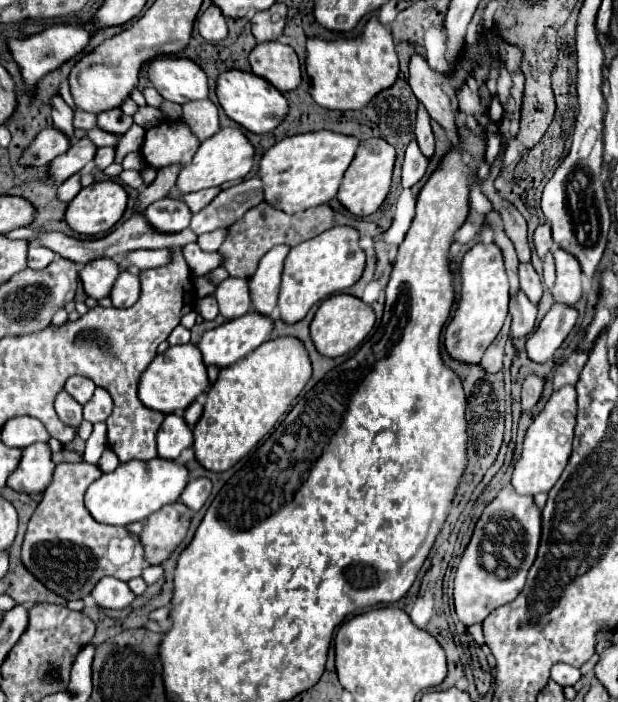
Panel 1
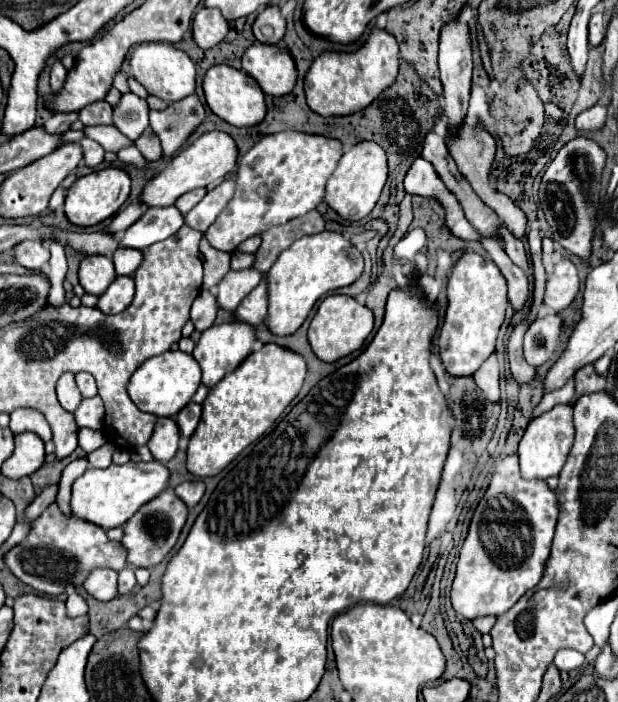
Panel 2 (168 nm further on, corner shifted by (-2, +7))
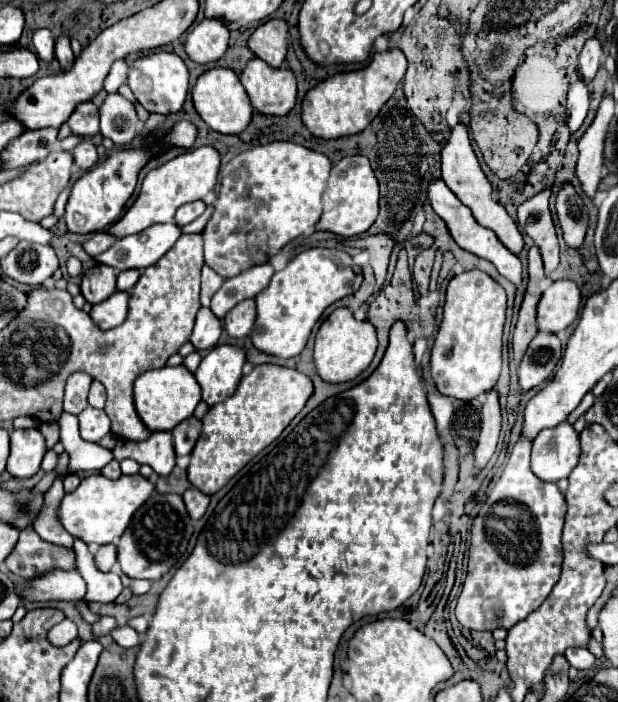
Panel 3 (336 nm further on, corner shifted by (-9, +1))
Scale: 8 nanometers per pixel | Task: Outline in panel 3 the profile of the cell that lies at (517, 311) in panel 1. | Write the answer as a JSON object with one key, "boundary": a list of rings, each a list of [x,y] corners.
{"boundary":[[[434,178],[434,180],[428,184],[428,200],[430,200],[432,210],[446,222],[446,226],[448,226],[452,238],[456,240],[456,244],[458,244],[460,248],[464,248],[464,250],[468,250],[468,252],[472,252],[472,254],[476,254],[476,256],[480,256],[480,258],[492,262],[492,264],[498,268],[498,272],[500,272],[504,278],[508,278],[512,284],[518,286],[518,284],[522,282],[522,264],[520,264],[520,260],[518,260],[514,254],[510,254],[510,250],[506,250],[506,246],[502,246],[502,242],[498,240],[498,236],[496,236],[492,230],[486,230],[484,226],[478,226],[478,222],[474,222],[474,216],[470,214],[470,208],[464,206],[464,204],[454,196],[454,192],[452,192],[440,178]]]}

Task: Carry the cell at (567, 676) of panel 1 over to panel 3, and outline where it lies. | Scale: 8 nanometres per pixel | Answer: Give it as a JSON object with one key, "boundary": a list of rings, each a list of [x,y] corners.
{"boundary":[[[568,648],[564,656],[570,662],[570,666],[574,666],[576,670],[588,670],[596,660],[586,648]]]}

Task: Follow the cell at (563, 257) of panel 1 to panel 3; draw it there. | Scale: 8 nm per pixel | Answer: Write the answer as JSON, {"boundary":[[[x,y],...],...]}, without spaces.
{"boundary":[[[554,280],[538,304],[538,328],[560,332],[568,328],[580,312],[580,288],[574,280]]]}

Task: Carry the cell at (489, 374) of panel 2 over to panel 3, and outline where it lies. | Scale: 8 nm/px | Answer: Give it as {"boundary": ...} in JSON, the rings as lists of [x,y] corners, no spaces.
{"boundary":[[[492,388],[486,392],[486,404],[482,408],[482,432],[480,432],[478,446],[476,446],[478,470],[482,470],[492,458],[498,436],[500,436],[500,428],[502,428],[502,410],[498,402],[498,390]]]}

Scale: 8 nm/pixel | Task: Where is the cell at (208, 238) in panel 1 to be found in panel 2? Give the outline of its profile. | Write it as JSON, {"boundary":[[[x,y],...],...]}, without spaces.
{"boundary":[[[295,130],[263,136],[247,154],[239,156],[235,194],[207,228],[205,238],[213,248],[231,254],[243,240],[315,210],[323,202],[325,184],[341,154],[341,142],[325,136]]]}

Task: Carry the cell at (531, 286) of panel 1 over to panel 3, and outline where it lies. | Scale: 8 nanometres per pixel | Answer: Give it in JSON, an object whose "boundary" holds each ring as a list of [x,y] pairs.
{"boundary":[[[458,122],[450,130],[450,138],[444,142],[444,148],[442,148],[442,180],[472,210],[472,214],[478,220],[478,224],[482,224],[484,228],[494,230],[496,236],[502,240],[502,244],[512,254],[518,256],[522,252],[522,248],[524,248],[524,236],[518,230],[518,224],[514,222],[514,218],[510,218],[510,214],[506,212],[506,208],[492,198],[492,186],[490,186],[488,178],[484,176],[484,172],[482,172],[482,168],[478,164],[478,158],[474,154],[472,142],[470,142],[468,126],[462,124],[462,122]]]}

